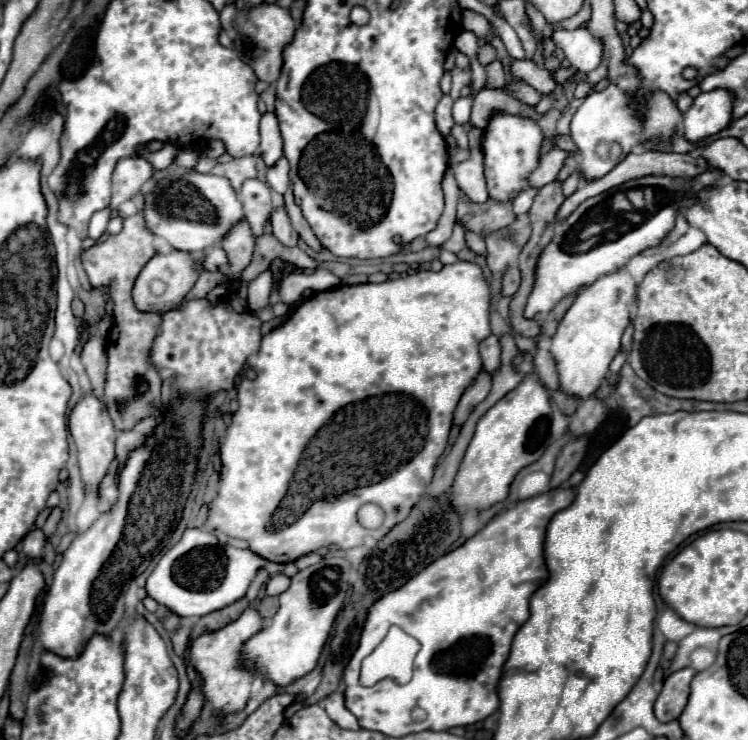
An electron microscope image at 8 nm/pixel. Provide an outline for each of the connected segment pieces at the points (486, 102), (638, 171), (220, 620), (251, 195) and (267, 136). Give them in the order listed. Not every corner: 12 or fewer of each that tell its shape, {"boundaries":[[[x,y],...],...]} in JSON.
{"boundaries":[[[482,88],[474,98],[470,124],[486,128],[494,110],[544,118],[536,106],[504,90]],[[630,152],[606,176],[586,180],[558,208],[580,202],[648,174],[698,176],[706,160],[674,152]],[[258,572],[244,598],[198,618],[192,638],[228,626],[256,600],[270,574]],[[252,178],[240,188],[244,216],[260,236],[272,212],[270,188]],[[274,112],[260,120],[260,156],[266,166],[282,158],[282,136]]]}

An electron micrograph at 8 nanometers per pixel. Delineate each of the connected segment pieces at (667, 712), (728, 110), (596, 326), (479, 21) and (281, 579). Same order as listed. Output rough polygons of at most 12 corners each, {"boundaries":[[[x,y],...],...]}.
{"boundaries":[[[682,668],[664,680],[654,704],[660,722],[682,714],[696,670]],[[732,90],[694,98],[684,136],[698,142],[732,120]],[[636,280],[584,288],[558,324],[560,390],[586,400],[630,324]],[[474,10],[462,12],[462,24],[478,38],[490,34],[488,20]],[[276,574],[266,586],[268,596],[280,596],[290,586],[290,576]]]}

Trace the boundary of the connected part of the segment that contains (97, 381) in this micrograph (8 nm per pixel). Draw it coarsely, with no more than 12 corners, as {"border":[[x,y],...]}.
{"border":[[96,334],[80,352],[94,394],[102,398],[106,344]]}

